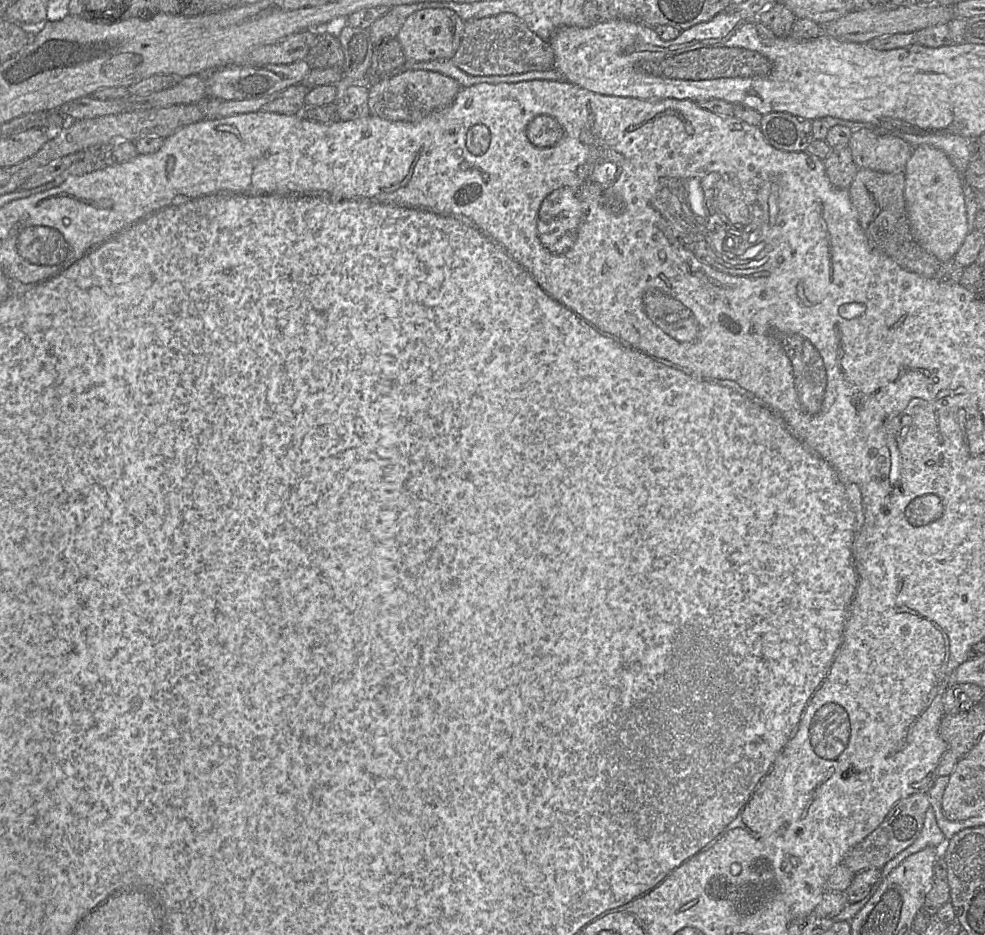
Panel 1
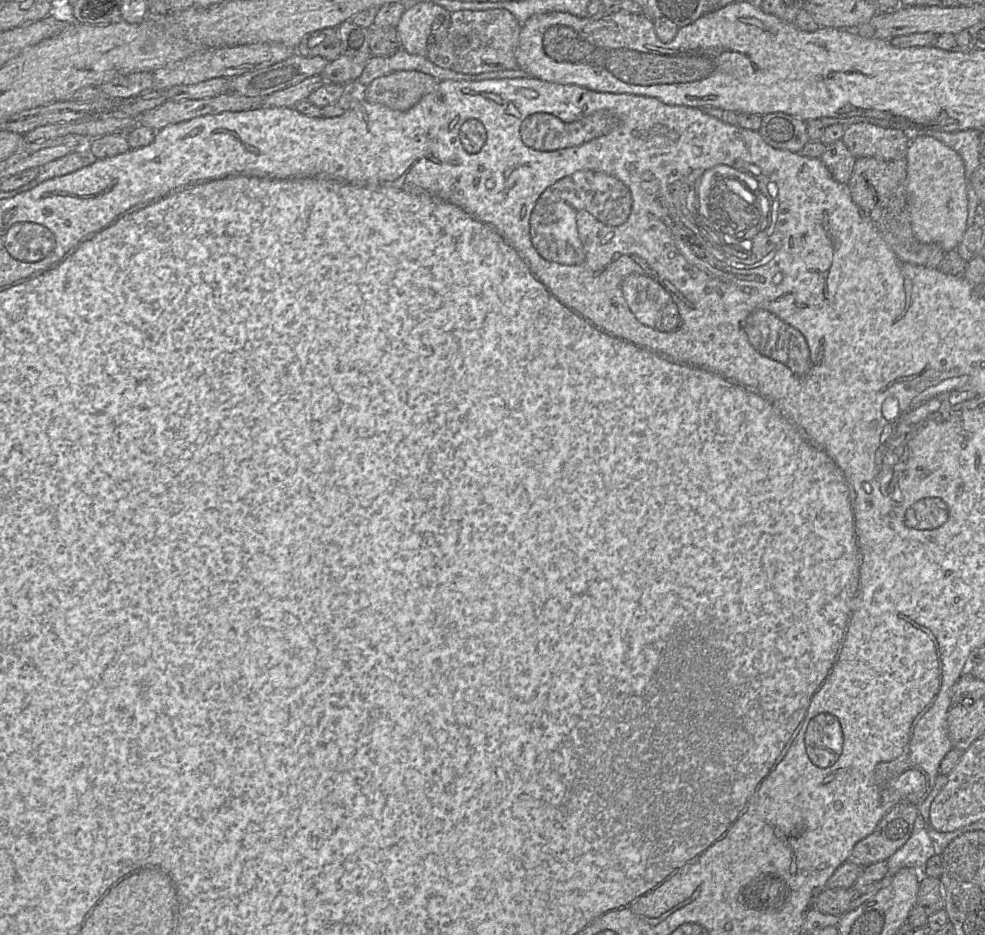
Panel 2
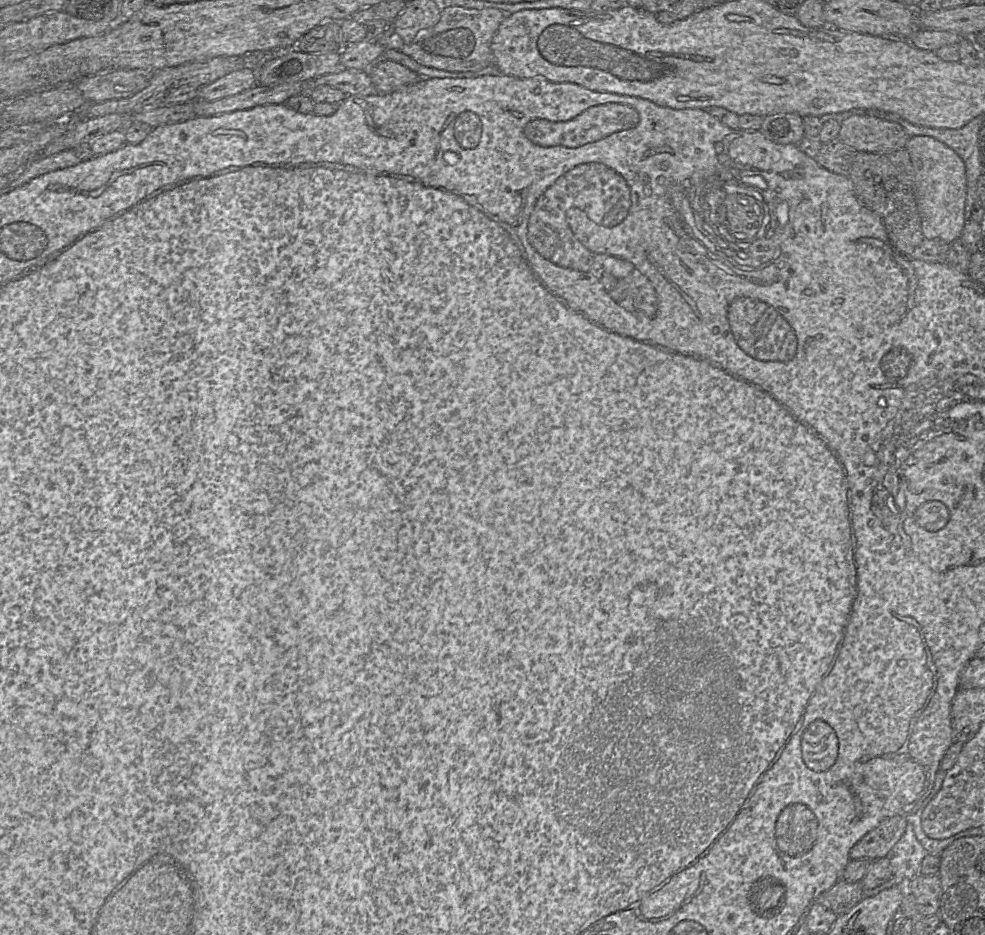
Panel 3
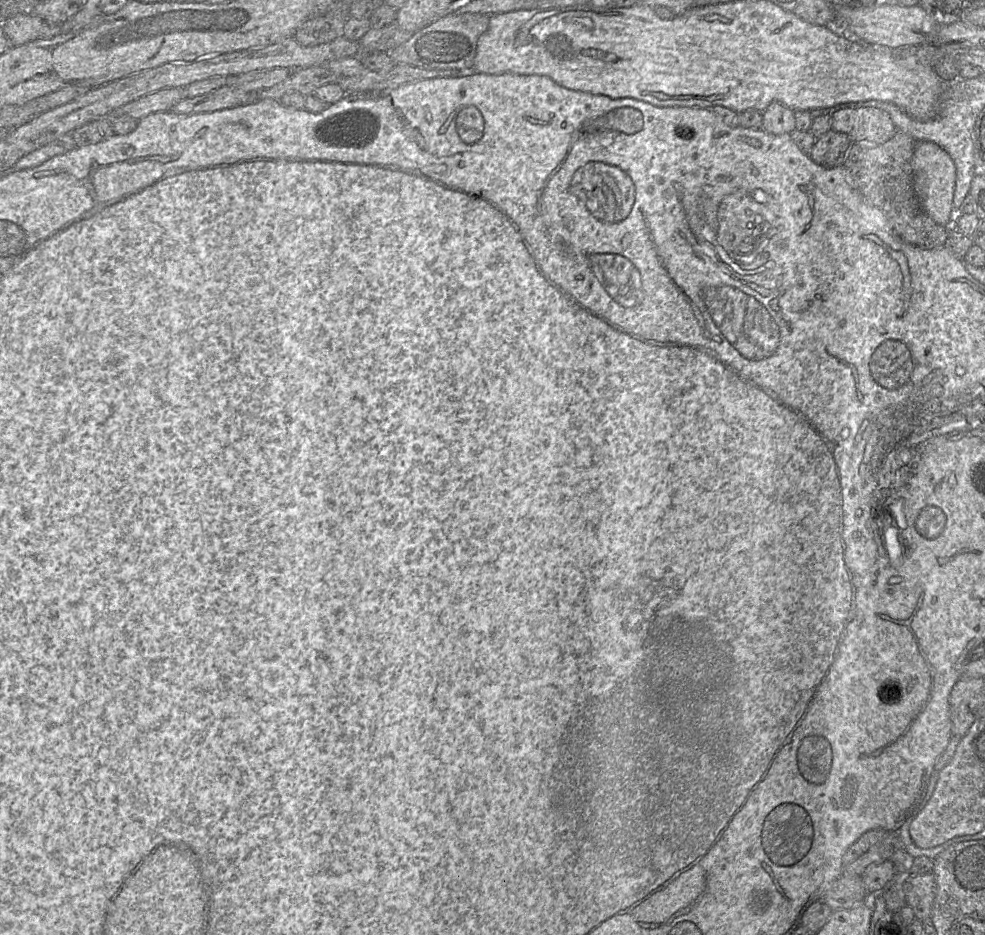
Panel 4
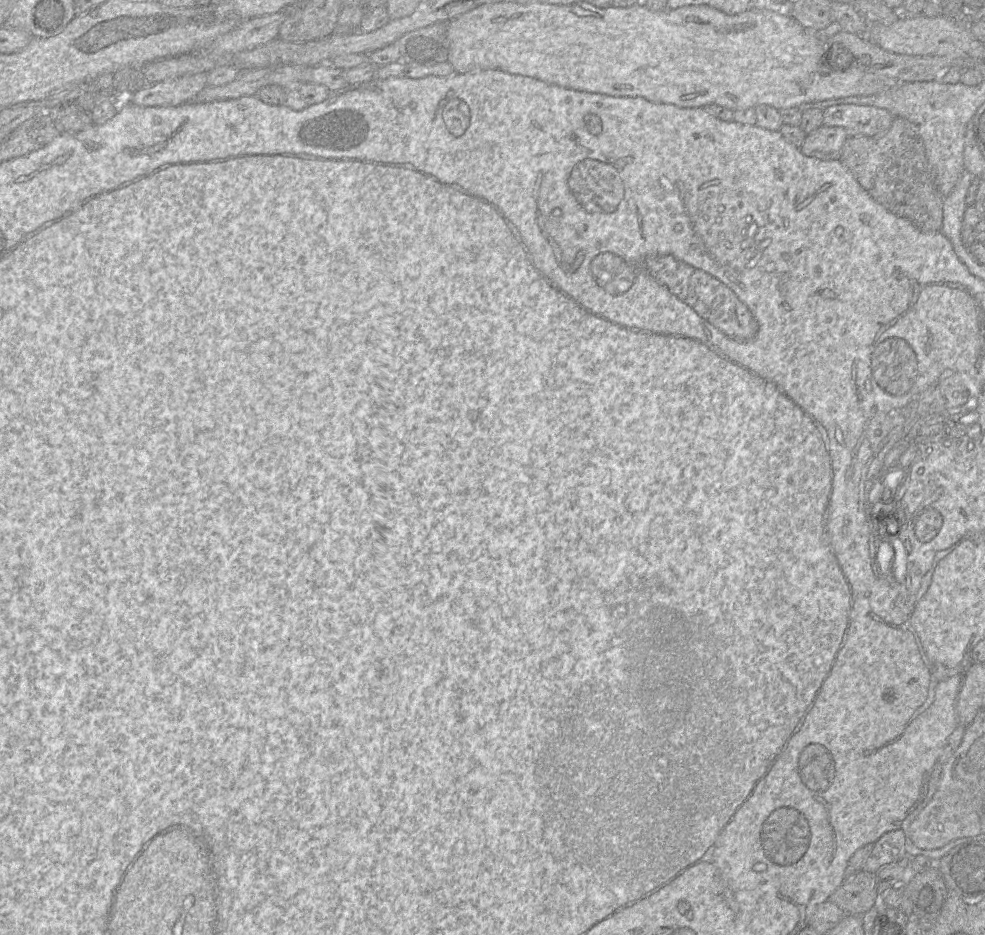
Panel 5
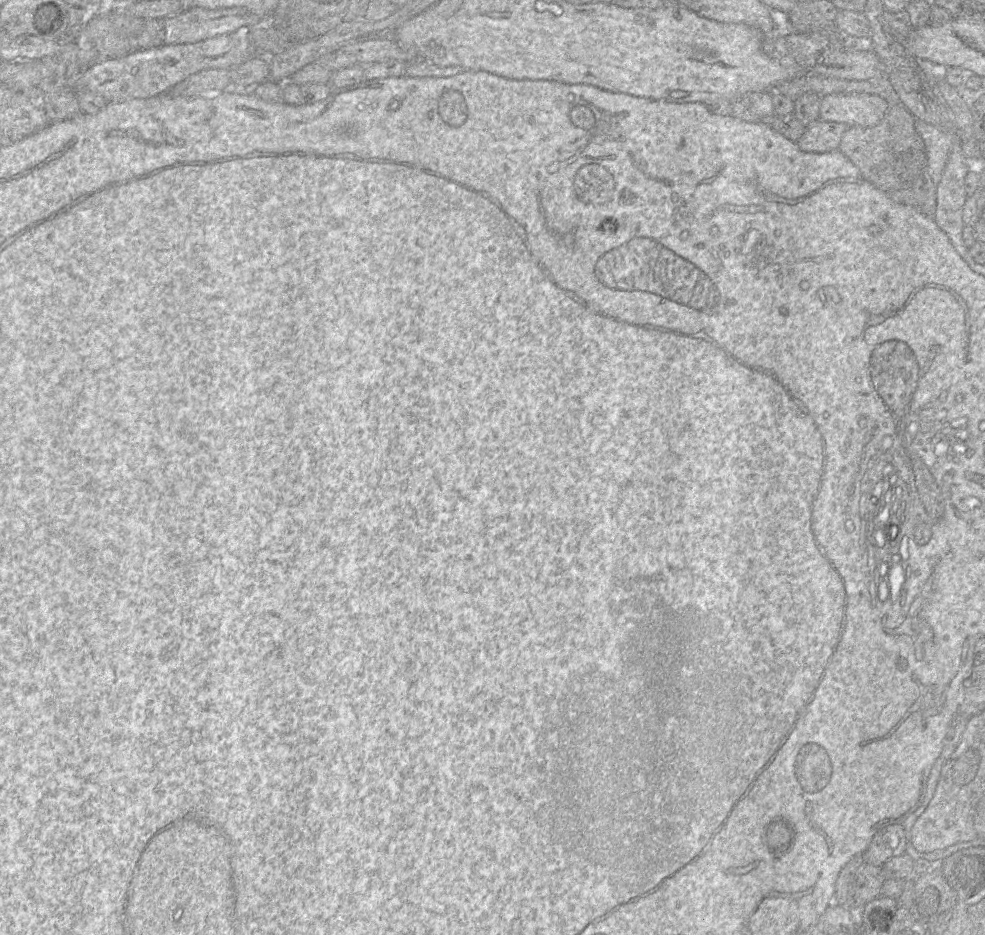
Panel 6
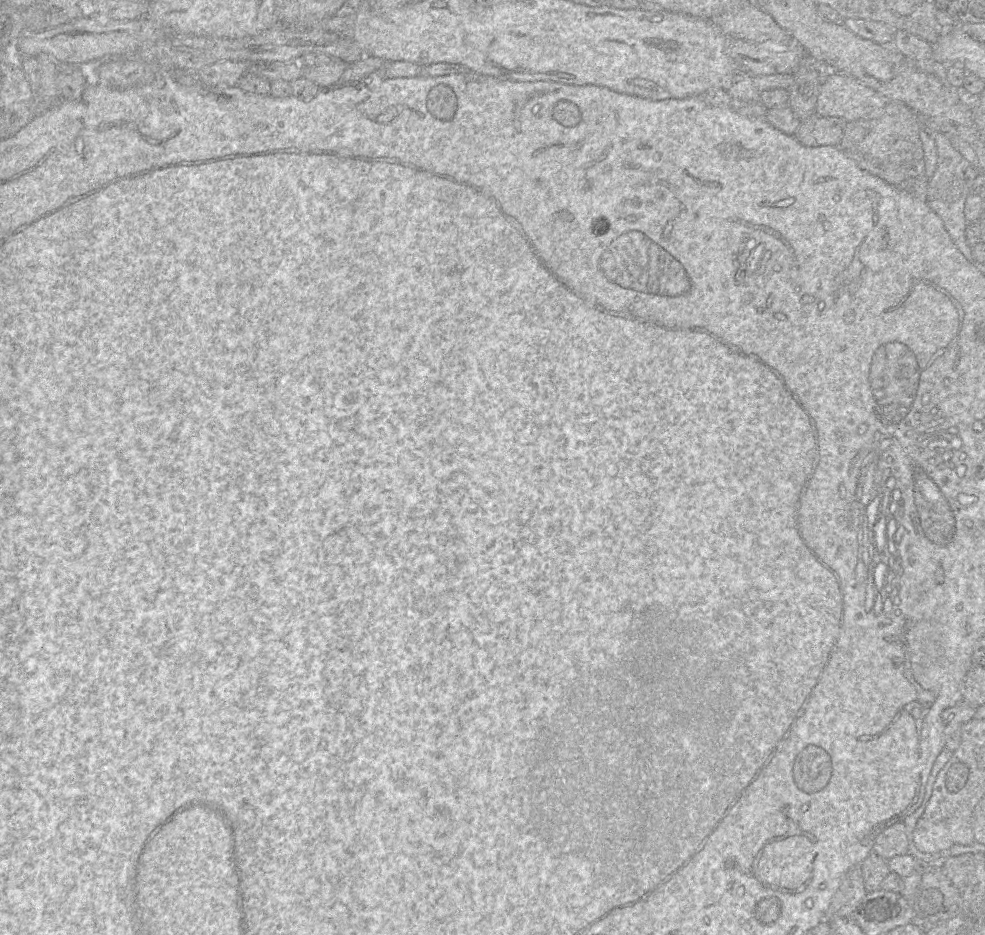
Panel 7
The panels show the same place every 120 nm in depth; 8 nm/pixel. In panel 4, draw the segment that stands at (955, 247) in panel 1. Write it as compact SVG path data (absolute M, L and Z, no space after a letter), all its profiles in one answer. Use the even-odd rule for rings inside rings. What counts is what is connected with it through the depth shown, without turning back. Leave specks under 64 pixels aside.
M917 141L912 157L914 184L917 196L927 214L939 225L951 227L956 214L953 199L956 184L956 166L950 155L929 141Z

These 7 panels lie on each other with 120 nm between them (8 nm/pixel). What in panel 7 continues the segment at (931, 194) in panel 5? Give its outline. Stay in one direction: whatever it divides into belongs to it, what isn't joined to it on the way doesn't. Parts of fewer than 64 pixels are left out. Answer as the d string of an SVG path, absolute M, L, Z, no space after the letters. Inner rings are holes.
M890 101L879 118L847 122L838 146L861 169L927 201L929 178L925 171L920 121L918 115L905 103Z

